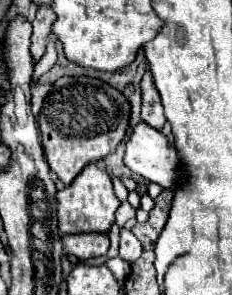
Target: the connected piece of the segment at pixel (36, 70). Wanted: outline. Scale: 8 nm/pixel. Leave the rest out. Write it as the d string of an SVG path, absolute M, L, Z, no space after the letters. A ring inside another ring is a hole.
M53 41L49 42L44 55L42 58L34 64L32 81L37 81L44 73L48 72L57 60L57 51L55 48L55 43Z

